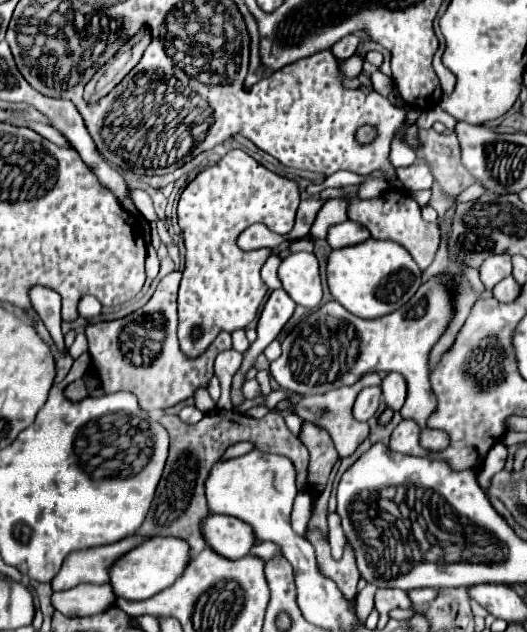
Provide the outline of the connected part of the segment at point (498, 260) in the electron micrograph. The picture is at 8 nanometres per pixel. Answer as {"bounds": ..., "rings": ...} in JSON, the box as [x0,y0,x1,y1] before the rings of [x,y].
{"bounds":[479,253,511,291],"rings":[[[501,253],[501,255],[487,257],[483,261],[479,273],[481,273],[481,281],[483,281],[485,289],[491,291],[501,279],[505,279],[505,277],[511,275],[511,255]]]}

